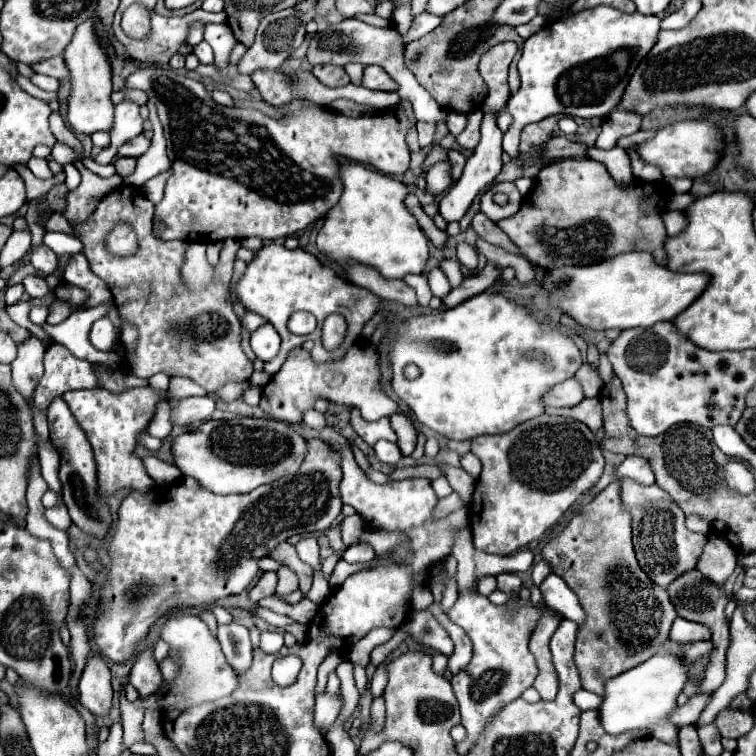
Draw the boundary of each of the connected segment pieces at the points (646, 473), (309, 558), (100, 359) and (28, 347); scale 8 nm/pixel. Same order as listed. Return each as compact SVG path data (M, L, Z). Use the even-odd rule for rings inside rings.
M628 456L622 464L616 466L614 480L616 482L622 482L626 478L630 478L630 480L634 480L638 484L644 484L644 486L656 482L654 480L654 472L652 472L648 460L642 460L640 456Z
M310 536L310 538L302 538L302 540L296 544L296 552L298 552L300 560L304 560L306 564L310 564L314 570L320 570L317 538L314 538L314 536Z
M96 306L90 310L76 310L72 316L68 316L62 324L50 326L42 324L42 330L58 344L66 346L72 354L76 354L82 360L88 360L92 364L106 364L110 368L120 368L122 358L116 352L102 352L96 350L90 340L88 340L88 330L90 326L104 316L104 306Z
M30 338L18 346L18 356L10 364L12 386L16 388L16 392L22 392L26 402L30 402L30 398L36 392L36 384L40 382L40 376L44 376L44 368L42 368L44 350L46 348L38 338Z

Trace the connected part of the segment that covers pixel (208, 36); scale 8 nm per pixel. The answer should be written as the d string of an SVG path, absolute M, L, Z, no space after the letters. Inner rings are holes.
M206 24L204 28L204 40L214 48L214 56L216 56L216 66L226 66L228 64L228 54L232 50L232 46L236 44L236 38L232 36L230 26L224 24Z

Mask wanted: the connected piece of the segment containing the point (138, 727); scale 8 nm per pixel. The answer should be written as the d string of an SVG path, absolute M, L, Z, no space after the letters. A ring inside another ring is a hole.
M124 688L120 692L120 714L122 714L122 728L124 728L124 746L130 748L134 742L146 742L144 740L144 730L142 730L142 716L144 708L156 706L156 696L150 696L148 702L128 702L124 698Z

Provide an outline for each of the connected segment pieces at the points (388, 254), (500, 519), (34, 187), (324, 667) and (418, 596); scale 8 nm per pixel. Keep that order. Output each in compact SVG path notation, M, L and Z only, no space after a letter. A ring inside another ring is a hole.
M360 164L340 166L340 178L344 184L340 202L328 210L318 230L316 246L320 254L340 268L350 262L376 268L388 280L422 274L428 262L428 238L404 208L406 184Z
M548 414L532 418L506 434L474 438L472 454L482 460L482 474L476 480L476 490L468 504L468 524L474 546L482 552L498 556L514 554L514 550L540 538L544 530L550 528L582 492L590 490L598 482L604 470L604 456L594 432L582 422Z
M20 166L20 168L16 168L16 170L18 170L20 176L24 178L27 200L40 198L40 196L44 196L44 194L52 188L52 184L64 182L64 172L54 175L54 178L42 180L36 178L26 166Z
M330 653L326 658L324 658L324 662L320 664L320 668L317 671L317 684L316 684L316 692L322 692L324 688L326 688L326 680L328 680L328 675L335 671L338 664L341 661L340 653Z
M424 586L412 588L411 605L414 606L414 610L426 610L432 602L434 602L434 596L428 588L424 588Z

